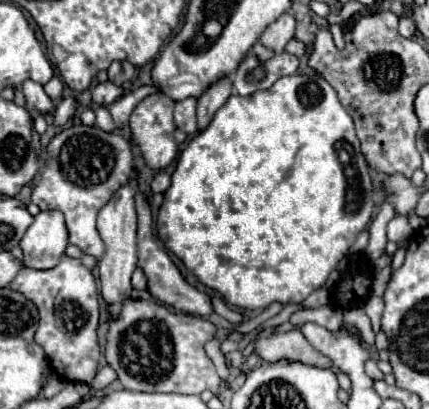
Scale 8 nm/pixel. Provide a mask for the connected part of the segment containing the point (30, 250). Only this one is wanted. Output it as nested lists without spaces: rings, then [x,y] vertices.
[[[41,211],[35,221],[29,225],[25,231],[19,247],[23,249],[23,265],[31,269],[51,269],[57,265],[61,255],[65,253],[67,247],[67,229],[65,229],[65,219],[57,211]]]

